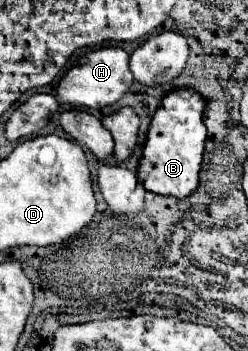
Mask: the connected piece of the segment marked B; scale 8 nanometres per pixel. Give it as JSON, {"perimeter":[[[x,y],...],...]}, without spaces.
{"perimeter":[[[176,88],[162,98],[158,110],[152,116],[148,136],[142,148],[142,158],[136,170],[140,184],[148,192],[186,198],[196,190],[206,142],[206,126],[202,122],[202,112],[204,98],[192,88]]]}

